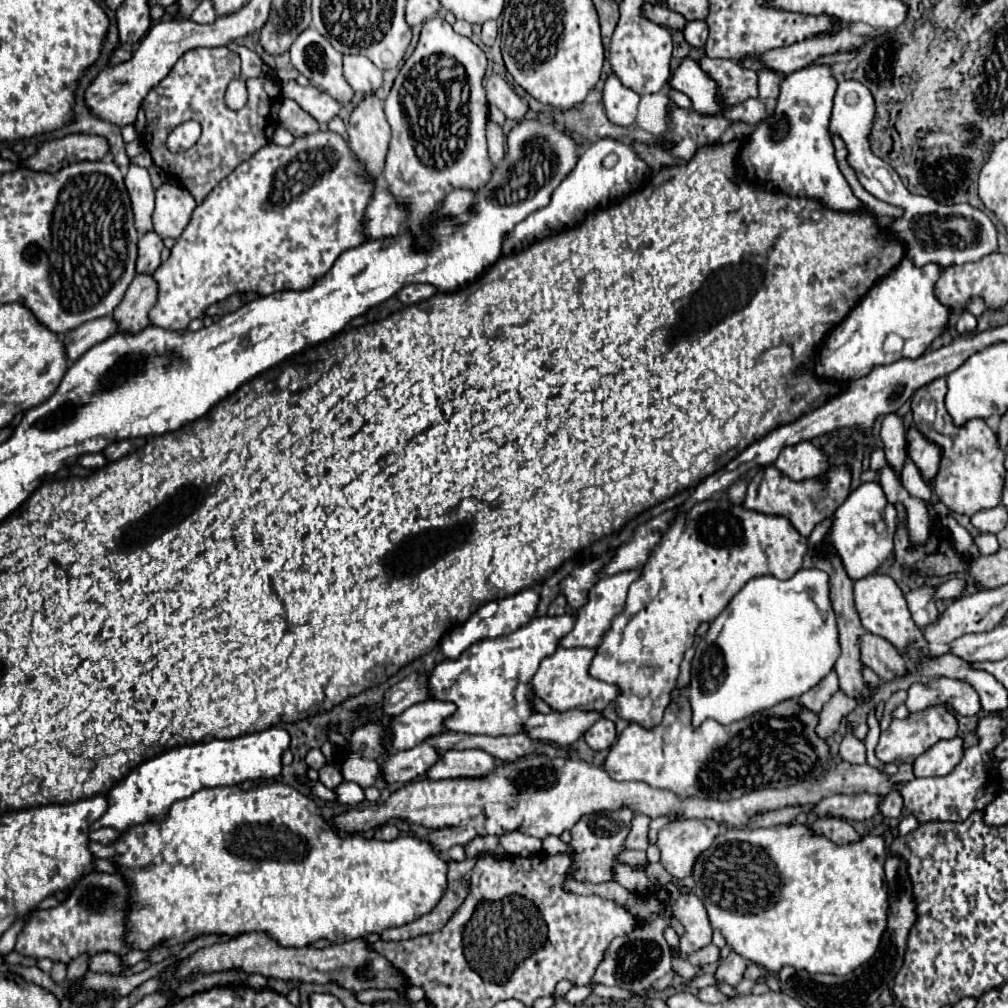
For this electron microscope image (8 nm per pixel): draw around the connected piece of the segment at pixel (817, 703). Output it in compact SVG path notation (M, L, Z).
M835 671L829 673L819 685L815 685L813 689L809 689L807 693L803 693L799 697L799 705L801 707L807 707L809 711L813 713L819 713L823 709L823 705L831 699L831 695L839 689L839 681L837 681L837 675Z

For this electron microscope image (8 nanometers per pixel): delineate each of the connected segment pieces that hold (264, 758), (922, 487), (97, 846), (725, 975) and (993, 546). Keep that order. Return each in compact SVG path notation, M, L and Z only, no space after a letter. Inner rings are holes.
M271 727L259 733L241 735L237 739L213 739L207 743L175 747L159 757L153 757L133 769L107 795L109 809L93 823L93 831L113 827L127 831L129 827L161 819L167 815L173 801L187 799L199 789L217 785L237 785L247 779L271 779L281 773L281 755L289 747L289 733L281 727Z
M911 459L905 461L905 467L903 467L901 477L903 477L903 487L905 487L913 497L921 497L921 499L927 499L927 501L933 503L934 498L932 491L929 491L929 487L925 485L919 469L911 463Z
M91 843L89 845L93 859L107 859L113 855L113 845L103 845L103 843Z
M731 951L729 957L719 961L719 967L715 971L715 979L719 983L727 983L727 985L735 987L743 979L745 967L747 967L747 961L741 955L737 955L735 951Z
M969 531L969 535L971 535L971 539L975 541L975 545L979 547L981 555L991 555L991 553L995 553L995 551L999 549L997 539L995 539L993 535L975 535L973 531Z

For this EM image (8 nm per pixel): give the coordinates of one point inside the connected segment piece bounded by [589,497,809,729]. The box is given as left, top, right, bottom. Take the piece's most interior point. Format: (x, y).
(708, 555)

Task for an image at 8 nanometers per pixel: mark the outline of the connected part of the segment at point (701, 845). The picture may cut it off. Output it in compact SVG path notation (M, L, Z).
M685 819L665 825L657 837L661 865L675 879L693 875L697 857L701 857L701 853L713 845L717 833L721 833L721 827L713 819Z

